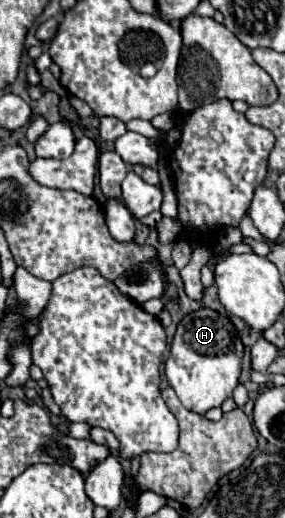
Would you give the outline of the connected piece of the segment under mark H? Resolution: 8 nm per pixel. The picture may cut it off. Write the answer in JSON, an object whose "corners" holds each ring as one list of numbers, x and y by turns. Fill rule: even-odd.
{"corners":[[201,308,179,322,169,358,165,360,165,376,187,410,205,414,209,408,221,406,223,400,231,396,239,382,241,358,243,342,229,318,219,316,215,310]]}

